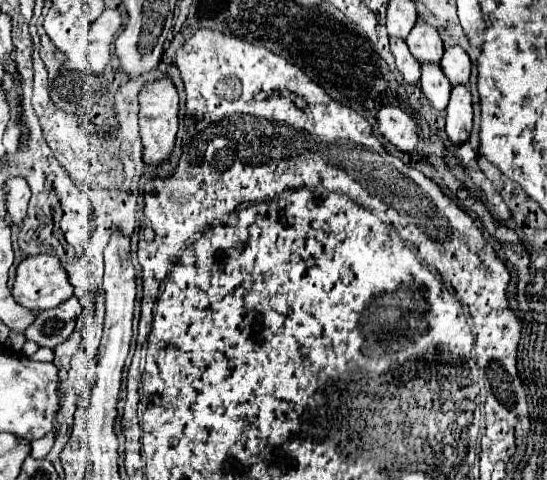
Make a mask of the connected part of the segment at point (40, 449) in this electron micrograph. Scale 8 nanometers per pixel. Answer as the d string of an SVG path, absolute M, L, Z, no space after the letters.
M49 434L49 436L45 436L45 438L39 438L37 442L33 442L31 444L31 452L29 452L29 456L33 454L33 458L45 458L45 454L51 450L51 446L53 446L53 434Z

